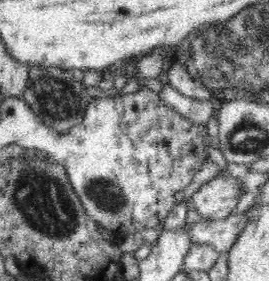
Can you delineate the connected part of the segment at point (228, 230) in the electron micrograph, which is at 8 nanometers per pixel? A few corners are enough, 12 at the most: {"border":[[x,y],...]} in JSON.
{"border":[[245,212],[187,226],[191,244],[228,253],[247,221]]}

